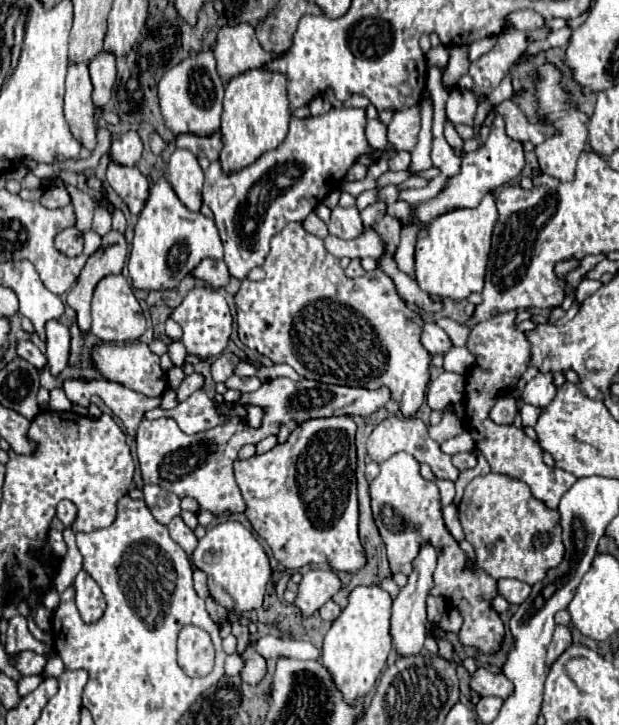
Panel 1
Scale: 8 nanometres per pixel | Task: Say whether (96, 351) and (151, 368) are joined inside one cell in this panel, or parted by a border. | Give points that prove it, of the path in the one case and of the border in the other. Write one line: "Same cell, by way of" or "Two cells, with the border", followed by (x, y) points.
Same cell, by way of (137, 367), (147, 367)

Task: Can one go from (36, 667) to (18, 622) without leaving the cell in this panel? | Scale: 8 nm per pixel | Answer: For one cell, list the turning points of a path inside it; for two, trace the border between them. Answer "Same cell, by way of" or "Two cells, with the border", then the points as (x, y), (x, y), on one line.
Two cells, with the border (8, 657), (17, 657), (17, 654), (22, 654), (26, 651), (33, 651), (37, 652), (37, 654), (45, 655)

